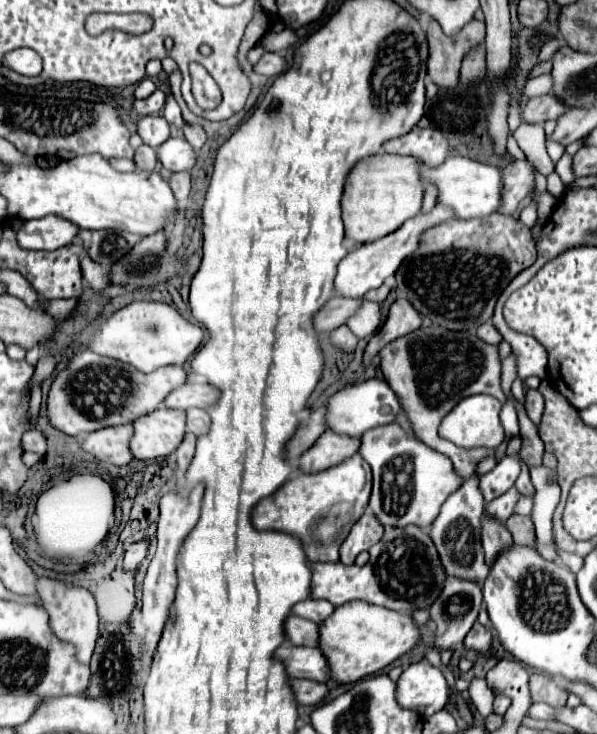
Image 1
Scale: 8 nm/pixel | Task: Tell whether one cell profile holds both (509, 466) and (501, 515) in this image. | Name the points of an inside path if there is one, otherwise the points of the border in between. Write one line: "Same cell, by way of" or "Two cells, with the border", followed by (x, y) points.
Two cells, with the border (486, 503), (491, 502), (491, 500), (495, 500), (495, 498), (502, 496), (505, 492), (507, 492), (507, 490), (510, 490), (512, 487), (514, 487)

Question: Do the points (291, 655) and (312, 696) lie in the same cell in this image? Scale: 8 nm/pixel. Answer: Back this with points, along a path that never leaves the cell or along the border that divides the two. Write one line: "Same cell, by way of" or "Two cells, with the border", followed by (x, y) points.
Two cells, with the border (290, 678), (316, 680), (320, 683), (330, 684)

